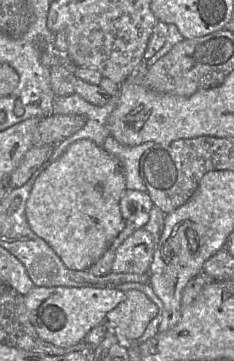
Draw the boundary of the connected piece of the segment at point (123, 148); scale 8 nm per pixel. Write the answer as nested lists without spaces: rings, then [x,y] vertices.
[[[109,135],[103,144],[103,148],[116,157],[121,164],[126,180],[126,188],[147,192],[147,188],[139,173],[139,161],[142,155],[155,142],[145,142],[136,146],[128,146],[119,143]]]

